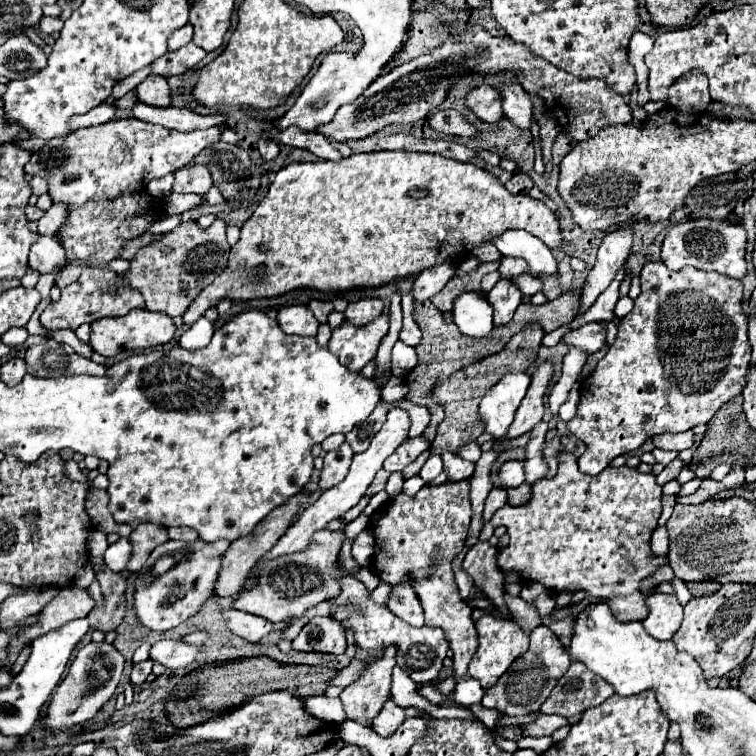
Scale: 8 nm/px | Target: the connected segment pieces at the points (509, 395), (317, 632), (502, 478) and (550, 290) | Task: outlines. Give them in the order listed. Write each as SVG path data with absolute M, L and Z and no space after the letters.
M508 372L502 380L488 388L478 406L484 432L492 434L492 438L496 440L508 434L508 428L514 422L514 414L528 390L528 384L530 384L528 372L518 374Z
M312 618L292 640L292 648L300 652L344 654L346 646L344 630L334 618Z
M504 462L496 472L490 474L492 482L498 482L502 488L516 488L524 482L522 462Z
M542 276L543 282L542 293L546 296L548 301L552 301L562 294L562 287L559 283L558 277Z

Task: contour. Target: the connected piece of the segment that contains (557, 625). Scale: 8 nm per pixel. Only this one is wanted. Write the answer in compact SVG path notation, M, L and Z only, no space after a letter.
M546 616L543 617L543 624L554 631L565 648L569 646L570 638L572 637L572 616L568 616L563 620L555 620L550 616Z

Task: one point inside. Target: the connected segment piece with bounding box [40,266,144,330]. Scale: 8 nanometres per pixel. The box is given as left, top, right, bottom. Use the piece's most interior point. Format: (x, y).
(92, 296)

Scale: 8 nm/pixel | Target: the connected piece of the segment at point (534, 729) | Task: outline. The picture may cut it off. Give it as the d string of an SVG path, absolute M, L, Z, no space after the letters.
M540 714L532 724L526 724L526 730L522 734L524 736L550 736L554 730L562 726L568 726L568 720L564 716Z

